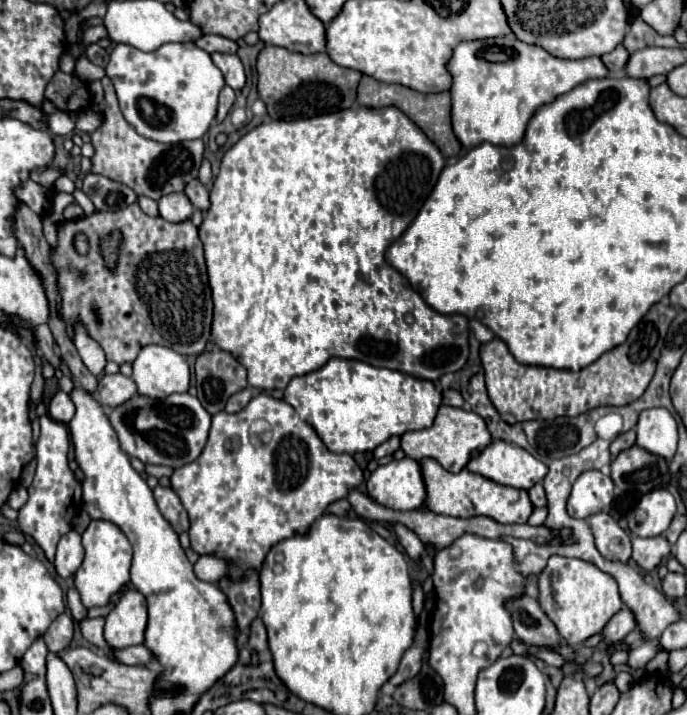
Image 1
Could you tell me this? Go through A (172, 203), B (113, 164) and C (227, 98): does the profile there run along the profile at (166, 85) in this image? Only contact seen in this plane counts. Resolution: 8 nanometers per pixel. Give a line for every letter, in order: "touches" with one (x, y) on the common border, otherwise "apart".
A: apart
B: touches (134, 128)
C: touches (217, 102)

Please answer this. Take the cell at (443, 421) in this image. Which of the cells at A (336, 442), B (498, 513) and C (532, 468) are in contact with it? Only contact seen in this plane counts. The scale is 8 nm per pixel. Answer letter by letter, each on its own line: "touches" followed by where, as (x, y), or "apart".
A: touches (423, 428)
B: touches (441, 464)
C: touches (478, 453)

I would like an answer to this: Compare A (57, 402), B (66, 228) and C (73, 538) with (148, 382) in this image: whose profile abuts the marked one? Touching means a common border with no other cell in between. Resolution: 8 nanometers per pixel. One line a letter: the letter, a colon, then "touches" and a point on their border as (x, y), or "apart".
A: apart
B: touches (173, 349)
C: apart

